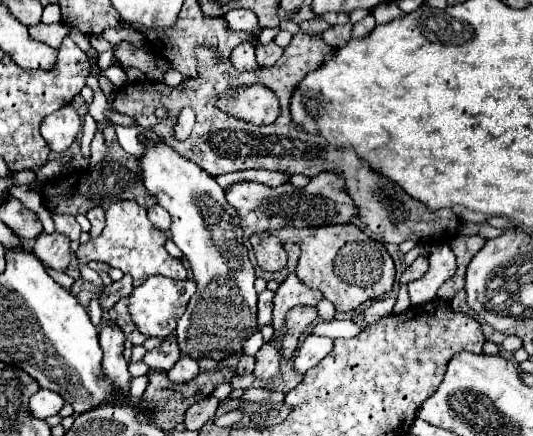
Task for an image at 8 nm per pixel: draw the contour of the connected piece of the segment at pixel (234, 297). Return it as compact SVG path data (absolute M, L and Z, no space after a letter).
M166 144L144 148L140 158L144 186L156 196L158 204L172 216L172 242L184 252L190 262L198 292L176 326L176 340L182 354L202 358L210 354L228 354L222 346L242 346L248 336L258 330L254 290L254 266L248 258L248 248L242 242L242 228L236 210L226 202L224 190L200 166L184 160Z

